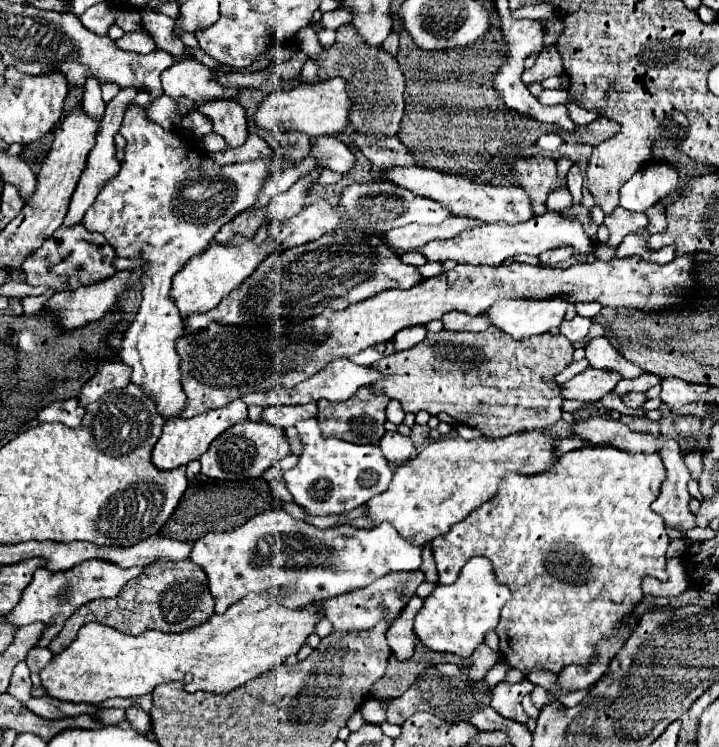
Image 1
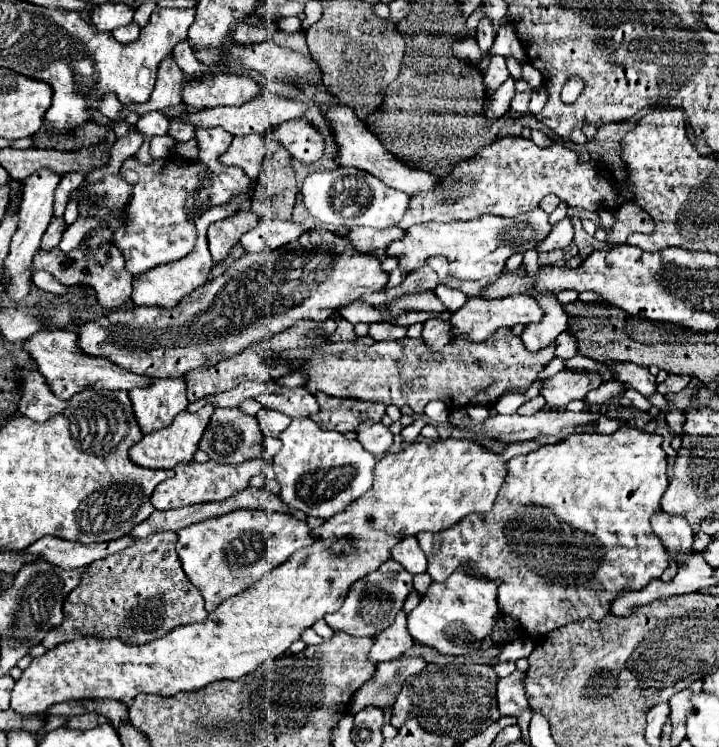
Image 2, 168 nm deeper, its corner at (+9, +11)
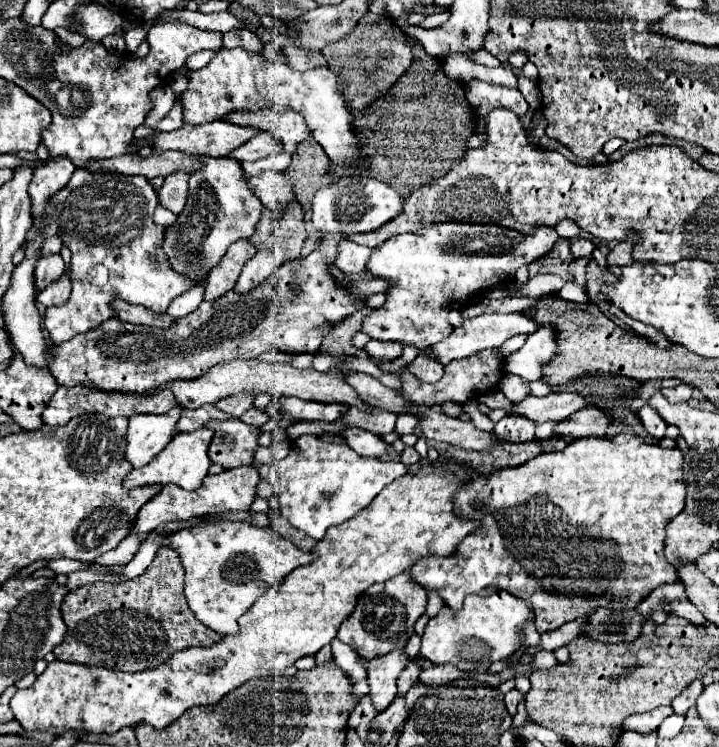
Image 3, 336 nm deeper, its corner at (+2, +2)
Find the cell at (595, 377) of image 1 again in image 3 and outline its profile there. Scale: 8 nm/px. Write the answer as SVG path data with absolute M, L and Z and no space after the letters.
M550 393L546 397L528 395L524 401L514 403L514 413L528 417L536 423L544 421L564 421L572 413L584 409L588 405L586 397L578 393Z

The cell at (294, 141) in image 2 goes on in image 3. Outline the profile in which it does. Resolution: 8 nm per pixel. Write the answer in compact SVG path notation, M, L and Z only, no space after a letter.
M262 131L258 135L254 135L242 147L232 151L230 157L238 159L238 161L256 161L256 159L264 159L270 153L276 153L276 151L280 151L280 141L276 141L276 137L272 137L270 133Z

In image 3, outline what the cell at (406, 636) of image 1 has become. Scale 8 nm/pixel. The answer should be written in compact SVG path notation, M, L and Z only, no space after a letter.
M394 649L392 653L388 653L384 657L366 661L370 695L372 695L374 707L378 711L384 711L394 701L396 681L408 663L410 663L410 659L404 653L404 649Z

